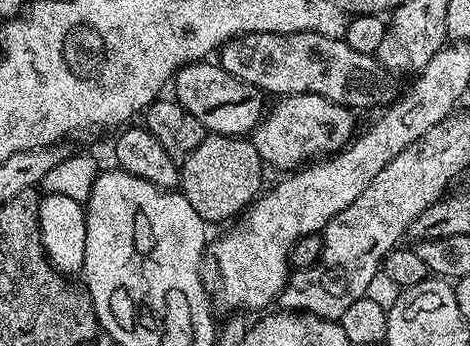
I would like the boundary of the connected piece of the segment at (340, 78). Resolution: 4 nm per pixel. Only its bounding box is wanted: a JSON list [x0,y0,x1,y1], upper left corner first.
[220,32,400,112]

